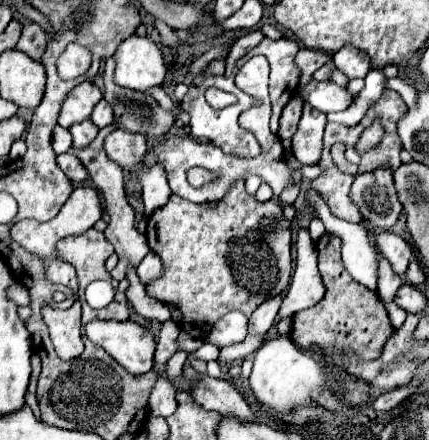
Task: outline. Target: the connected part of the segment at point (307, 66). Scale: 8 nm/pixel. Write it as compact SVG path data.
M301 48L299 54L297 54L297 66L301 70L301 80L299 80L299 88L305 88L305 84L309 84L309 80L313 80L313 74L315 70L319 70L325 62L329 62L331 56L321 52L321 50L307 50L307 48Z

